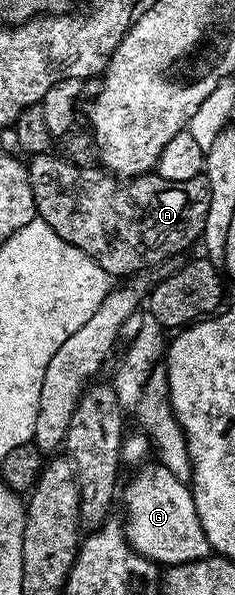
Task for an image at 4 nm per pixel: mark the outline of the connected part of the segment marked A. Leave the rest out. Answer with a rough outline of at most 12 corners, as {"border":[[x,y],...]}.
{"border":[[51,152],[35,213],[108,276],[200,241],[206,177],[118,182]]}

